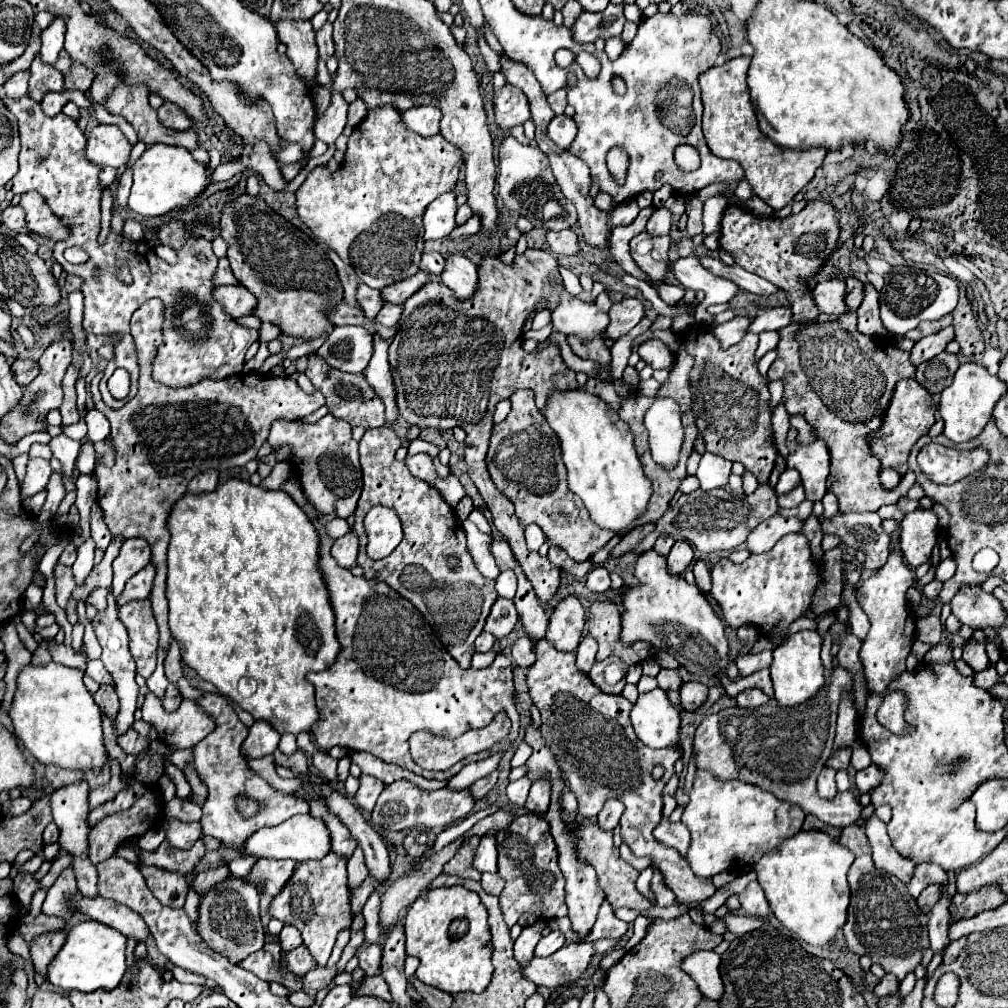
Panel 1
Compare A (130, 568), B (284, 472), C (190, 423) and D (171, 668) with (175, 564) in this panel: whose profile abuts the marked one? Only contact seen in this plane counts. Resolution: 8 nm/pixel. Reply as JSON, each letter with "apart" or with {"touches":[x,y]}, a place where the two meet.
{"A":"apart","B":{"touches":[269,489]},"C":{"touches":[166,564]},"D":{"touches":[179,649]}}

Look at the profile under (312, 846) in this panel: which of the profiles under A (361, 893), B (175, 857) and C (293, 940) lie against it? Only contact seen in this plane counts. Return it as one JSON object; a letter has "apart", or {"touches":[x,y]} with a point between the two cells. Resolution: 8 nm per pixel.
{"A":"apart","B":{"touches":[196,863]},"C":"apart"}

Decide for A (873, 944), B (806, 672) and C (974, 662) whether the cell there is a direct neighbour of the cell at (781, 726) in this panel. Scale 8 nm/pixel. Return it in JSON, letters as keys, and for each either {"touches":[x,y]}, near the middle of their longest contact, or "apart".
{"A":{"touches":[851,825]},"B":{"touches":[804,701]},"C":"apart"}

